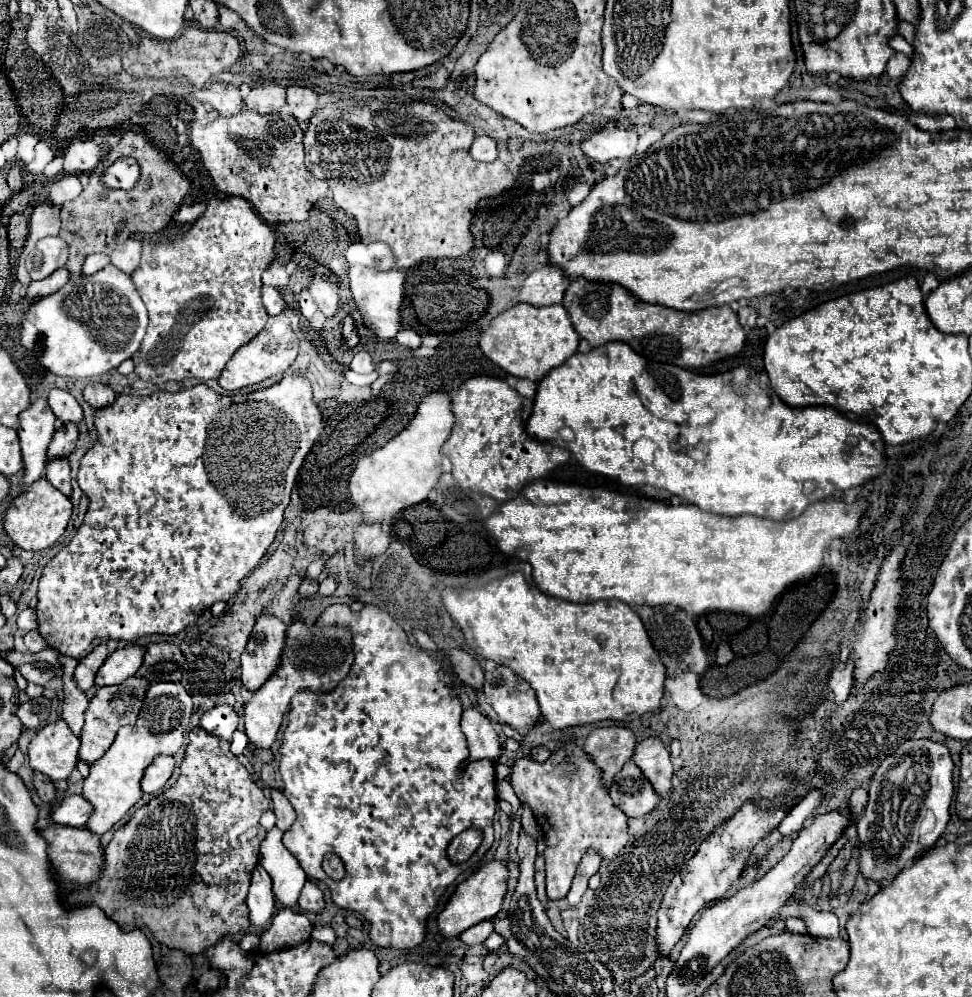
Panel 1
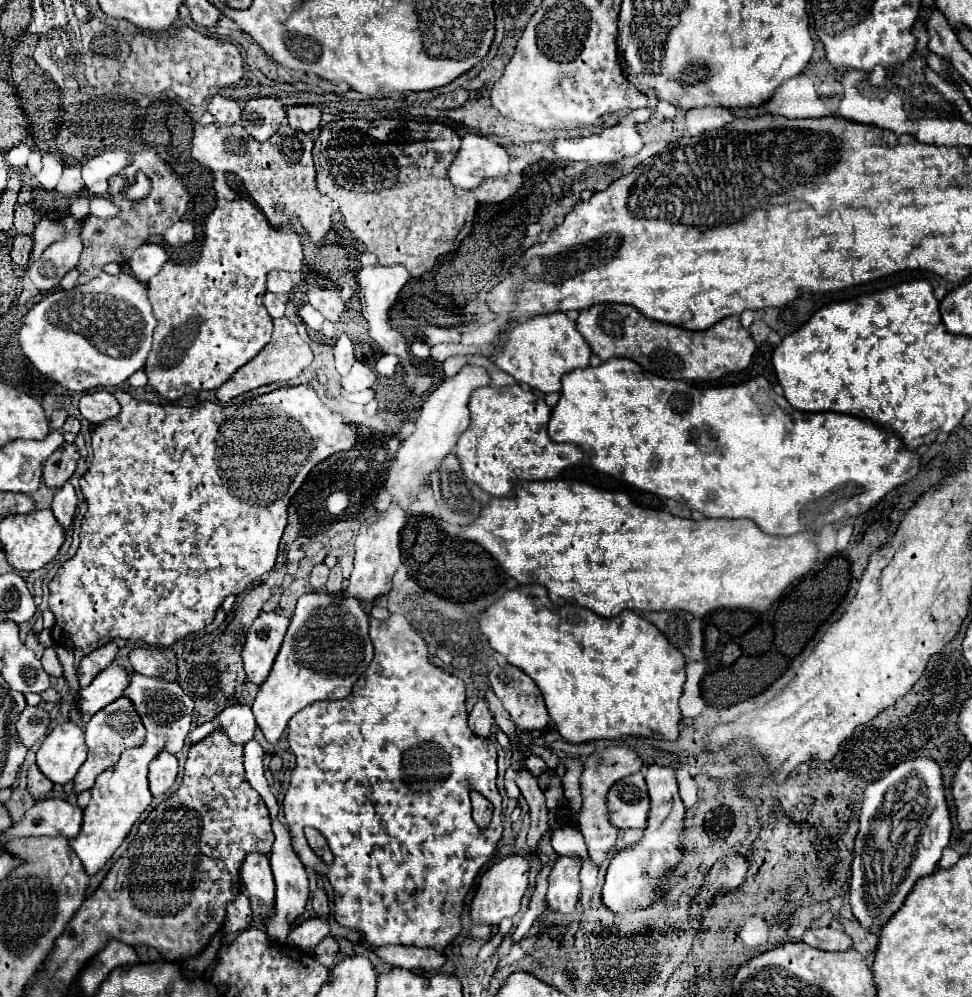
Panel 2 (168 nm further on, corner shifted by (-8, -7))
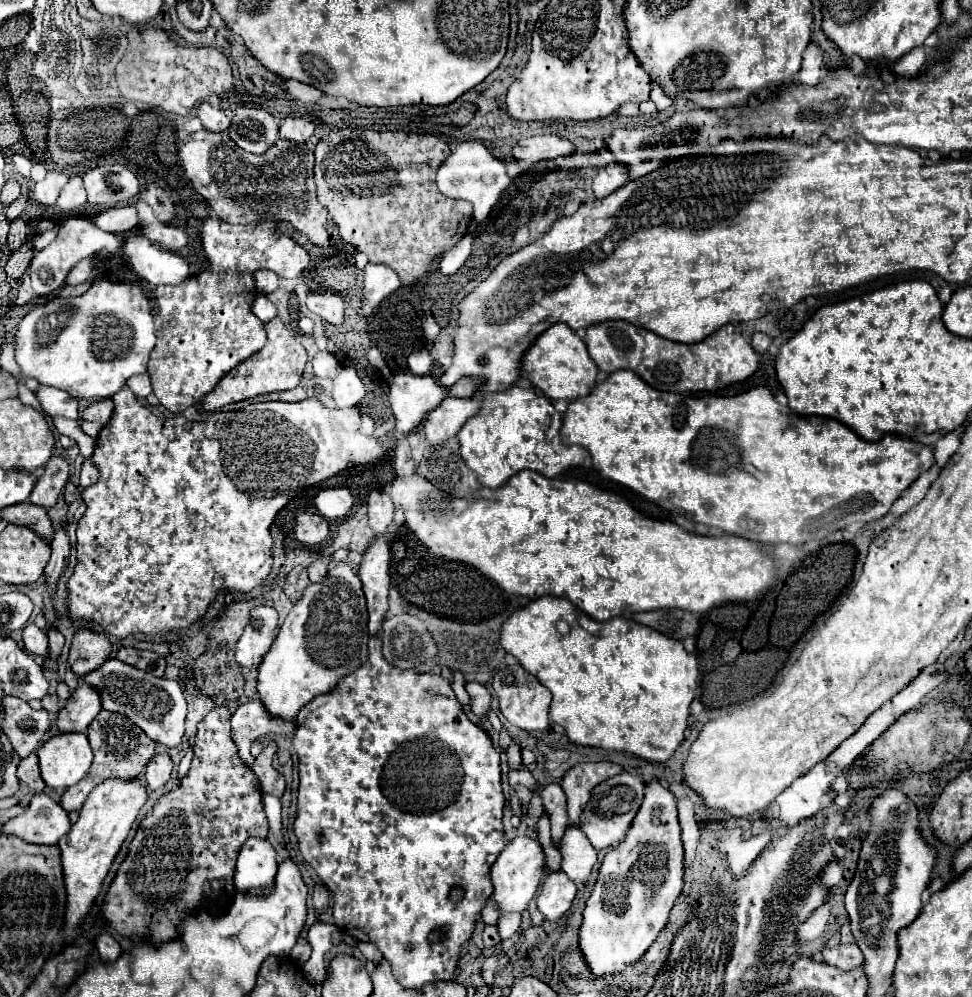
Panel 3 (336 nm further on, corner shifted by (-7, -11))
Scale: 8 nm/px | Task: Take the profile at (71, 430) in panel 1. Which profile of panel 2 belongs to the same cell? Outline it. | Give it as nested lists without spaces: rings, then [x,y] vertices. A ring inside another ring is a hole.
[[[63,444],[59,450],[55,450],[45,466],[43,466],[43,484],[47,488],[61,488],[69,478],[71,474],[75,472],[75,466],[77,466],[77,460],[79,460],[79,450],[75,444]]]

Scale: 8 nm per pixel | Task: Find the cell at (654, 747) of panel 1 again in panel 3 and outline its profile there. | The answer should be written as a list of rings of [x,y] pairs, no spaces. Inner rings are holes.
[[[654,778],[646,784],[642,806],[624,842],[604,856],[598,882],[582,912],[580,950],[596,976],[624,970],[624,966],[636,962],[656,940],[682,890],[682,858],[676,798]]]

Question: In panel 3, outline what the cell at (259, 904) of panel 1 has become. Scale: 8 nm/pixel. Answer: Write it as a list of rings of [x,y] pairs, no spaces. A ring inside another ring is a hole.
[[[250,838],[240,850],[236,866],[236,888],[240,892],[264,890],[272,886],[276,876],[276,852],[268,840]]]

